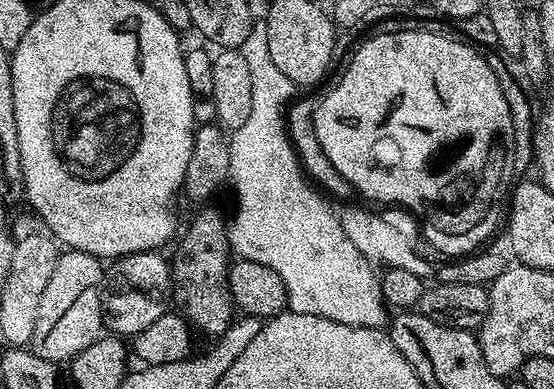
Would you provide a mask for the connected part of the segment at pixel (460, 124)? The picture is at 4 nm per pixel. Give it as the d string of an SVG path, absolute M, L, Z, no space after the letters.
M416 28L414 30L402 30L396 34L372 33L372 38L367 38L355 50L355 55L351 58L351 63L343 70L343 75L339 78L339 83L324 96L320 102L316 101L313 106L313 117L315 120L315 135L317 136L317 144L321 144L321 148L325 152L325 156L329 156L329 164L333 164L333 168L337 168L337 172L341 172L344 180L350 184L352 191L357 195L360 194L368 203L384 202L387 206L400 206L403 210L408 210L411 214L419 217L419 222L423 225L423 234L440 250L443 254L455 254L454 256L463 256L468 252L474 251L476 248L482 247L483 241L490 236L495 230L495 225L500 225L501 214L499 218L499 189L503 186L503 169L512 165L511 149L513 148L513 116L509 116L509 104L505 104L505 92L501 92L501 84L497 80L497 76L493 72L493 68L489 68L486 57L476 47L468 44L466 41L460 40L458 37L446 38L443 34L434 34L431 30L422 30Z

